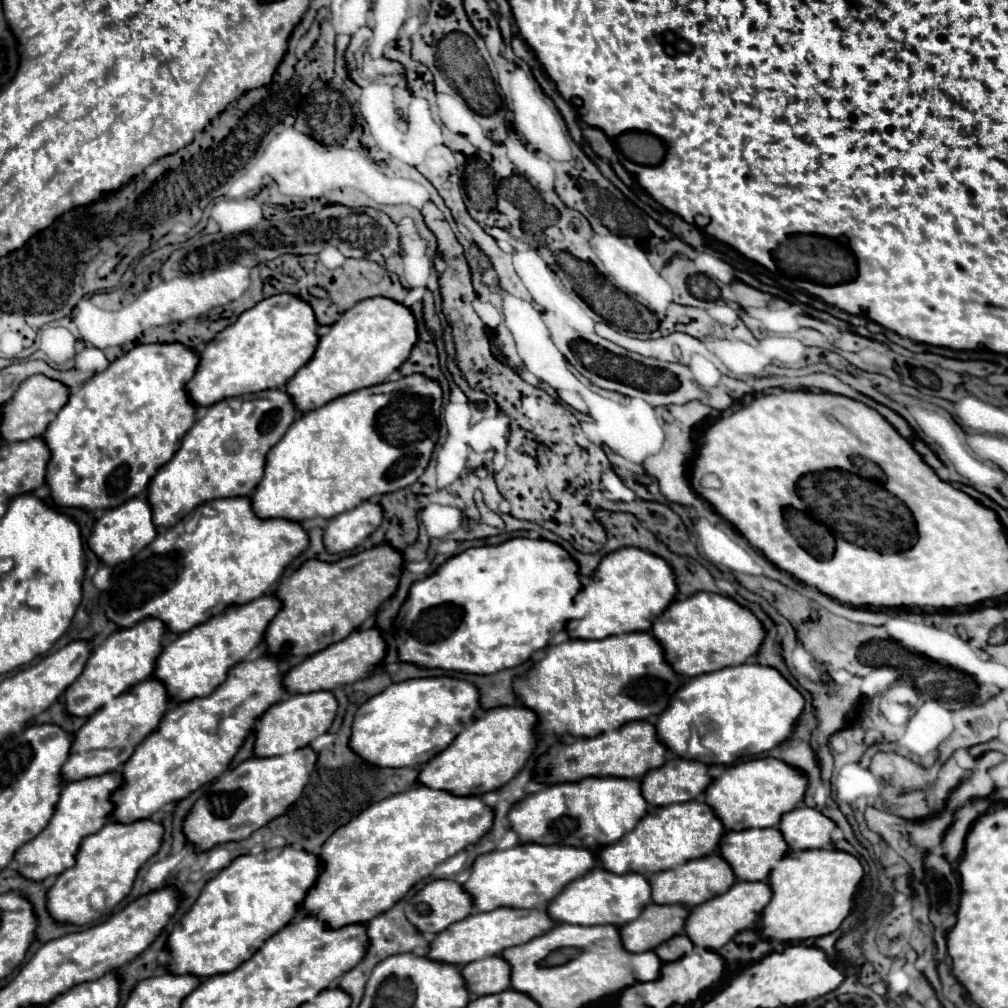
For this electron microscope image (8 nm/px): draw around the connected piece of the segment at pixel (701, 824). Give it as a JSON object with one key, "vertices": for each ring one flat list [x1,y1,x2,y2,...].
{"vertices":[[690,800,670,806,650,806,648,814,638,822,638,826,622,836,622,840,604,846,596,852,602,866,610,872,626,874,654,874,662,870,678,868,684,862,708,856,720,850,720,838,724,836,724,826,716,812,702,800]]}

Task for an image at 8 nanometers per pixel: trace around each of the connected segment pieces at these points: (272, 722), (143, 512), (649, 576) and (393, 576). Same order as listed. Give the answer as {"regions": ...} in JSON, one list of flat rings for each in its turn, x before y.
{"regions":[[[318,690,308,694,286,694,278,704,268,708,256,728,256,756,282,756,294,752,298,748,308,746,314,738,328,732,330,724,334,722,338,712,338,700,332,692]],[[142,496,128,500,118,508,106,510,106,514,94,524,94,530,88,538,88,546,106,566,114,566,122,564,122,560,130,560,130,556,136,556,142,548,146,548,146,544,150,544,150,540,154,540,154,536,156,526,152,522,152,506,148,498]],[[620,548,602,558,592,580,584,586,582,598,586,598,586,614,568,622,566,630,570,638,580,640,602,640,622,632,648,632,652,622,666,612,678,594,676,574,672,566,642,548]],[[386,542,332,564,308,560,300,570,290,578,282,578,278,584,276,594,282,600,282,610,266,630,268,652,274,654,282,644,290,644,292,656,312,656,326,646,344,640,350,632,370,620,378,606,396,592,402,566,402,552]]]}

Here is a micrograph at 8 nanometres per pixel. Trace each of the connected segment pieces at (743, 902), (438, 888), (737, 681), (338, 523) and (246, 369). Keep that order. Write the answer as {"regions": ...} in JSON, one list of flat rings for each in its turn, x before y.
{"regions":[[[738,880,722,896,714,896,706,904,700,904,700,906,696,906,690,912,690,916,686,920,686,934,700,948,720,950,738,932,758,924,760,914,766,908,766,904,770,902,770,898,772,898,772,888,766,882,744,882,744,880]],[[432,880,416,896,432,910,428,916,406,914,422,934,438,934,450,924,470,916,474,910,474,898,464,890,462,884,454,880]],[[740,664,722,668,718,672,702,674,688,680,670,700,670,706,658,716,656,730,658,738,664,742,668,750,674,754,688,758,688,740,690,740,690,724,698,726,698,734,702,744,714,754,712,764,732,764,744,755,757,756,782,744,796,728,800,714,804,712,804,696,776,670,762,664]],[[362,502,350,512,342,512,328,520,324,530,326,550,332,554,360,546,382,522,382,506,376,502]],[[274,294,270,298,260,300,256,306,250,310,242,312,234,324,224,328,222,332,216,334,212,342,206,344,204,352,200,354,200,366,194,378,186,384,186,390,190,398,194,400,196,406,210,406,218,400,232,398,232,396,242,396,242,394,252,394,252,392,262,392,268,388,284,388,286,382,302,368,306,366,318,348,318,320,314,316,314,310,306,300,302,300,296,294]]]}

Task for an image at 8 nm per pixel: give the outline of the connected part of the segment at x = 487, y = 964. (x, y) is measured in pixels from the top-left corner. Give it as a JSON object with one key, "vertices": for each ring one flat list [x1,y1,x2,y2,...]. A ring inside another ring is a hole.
{"vertices":[[490,956,476,962,470,962,462,968,462,976,468,984,468,990,476,996,498,994,510,988,512,968,502,956]]}

